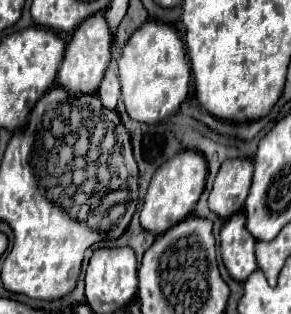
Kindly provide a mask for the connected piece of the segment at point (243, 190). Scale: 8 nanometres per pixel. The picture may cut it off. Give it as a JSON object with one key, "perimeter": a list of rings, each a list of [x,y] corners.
{"perimeter":[[[234,158],[222,164],[210,192],[210,210],[216,216],[228,220],[232,214],[244,208],[244,200],[252,182],[252,172],[254,166],[246,158]]]}

